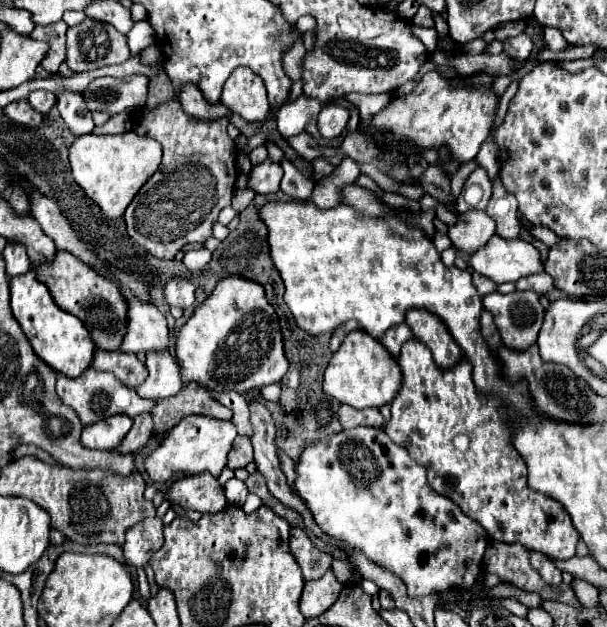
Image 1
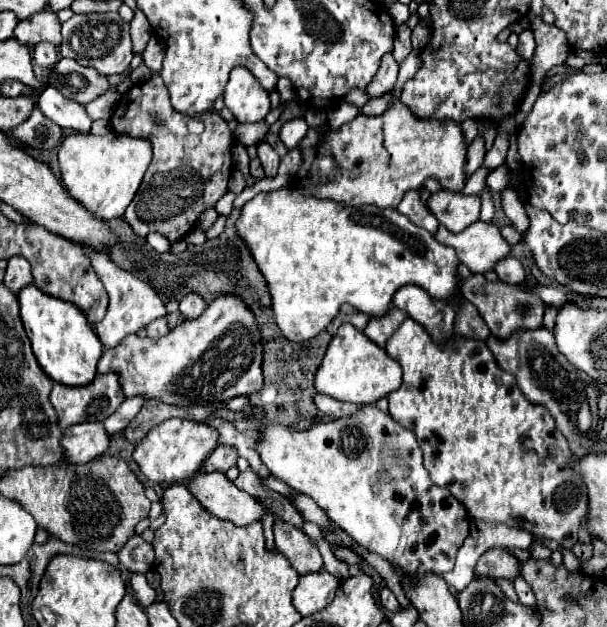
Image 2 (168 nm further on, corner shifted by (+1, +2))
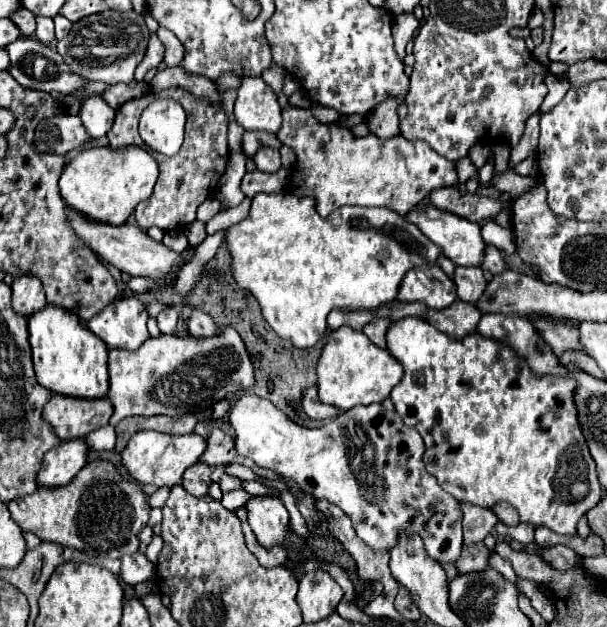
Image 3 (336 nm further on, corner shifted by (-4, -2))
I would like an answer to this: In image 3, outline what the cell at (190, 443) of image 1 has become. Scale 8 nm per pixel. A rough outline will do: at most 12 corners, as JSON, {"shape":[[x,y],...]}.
{"shape":[[140,431],[122,463],[140,483],[172,487],[204,453],[196,433]]}

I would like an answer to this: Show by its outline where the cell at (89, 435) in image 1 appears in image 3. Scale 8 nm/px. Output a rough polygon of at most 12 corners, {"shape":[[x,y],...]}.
{"shape":[[84,439],[66,441],[42,459],[40,487],[62,487],[86,465]]}

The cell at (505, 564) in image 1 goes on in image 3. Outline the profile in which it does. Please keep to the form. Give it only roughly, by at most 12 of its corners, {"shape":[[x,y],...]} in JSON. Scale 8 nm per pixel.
{"shape":[[484,543],[462,545],[456,559],[460,573],[488,567],[488,549]]}

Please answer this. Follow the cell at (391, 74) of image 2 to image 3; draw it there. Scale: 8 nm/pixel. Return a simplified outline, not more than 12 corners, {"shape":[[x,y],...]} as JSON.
{"shape":[[414,13],[394,17],[392,35],[400,59],[406,45],[414,37],[420,21]]}

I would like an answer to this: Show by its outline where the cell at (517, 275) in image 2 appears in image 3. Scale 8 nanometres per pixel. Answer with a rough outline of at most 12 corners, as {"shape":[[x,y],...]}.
{"shape":[[486,245],[482,269],[498,273],[506,269],[502,253]]}

